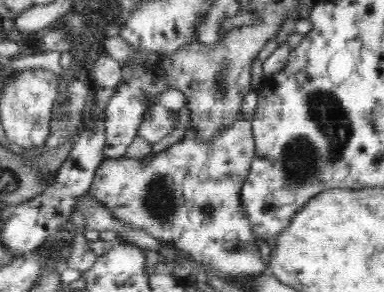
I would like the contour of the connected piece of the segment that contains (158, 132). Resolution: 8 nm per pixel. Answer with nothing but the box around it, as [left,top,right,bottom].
[136,105,175,145]

